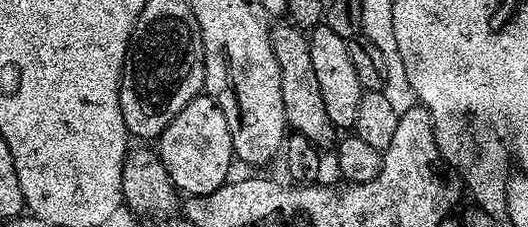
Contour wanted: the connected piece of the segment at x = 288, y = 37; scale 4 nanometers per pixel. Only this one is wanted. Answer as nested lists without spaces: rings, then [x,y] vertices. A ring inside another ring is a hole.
[[[287,19],[277,20],[270,28],[270,47],[274,47],[274,59],[278,59],[278,67],[282,71],[282,107],[288,120],[288,129],[306,135],[306,139],[318,147],[331,146],[334,127],[330,123],[330,115],[326,115],[322,90],[318,87],[317,75],[310,64],[308,33]]]

